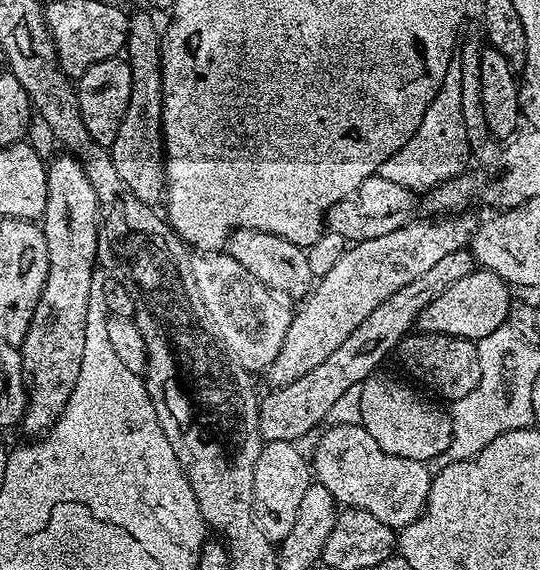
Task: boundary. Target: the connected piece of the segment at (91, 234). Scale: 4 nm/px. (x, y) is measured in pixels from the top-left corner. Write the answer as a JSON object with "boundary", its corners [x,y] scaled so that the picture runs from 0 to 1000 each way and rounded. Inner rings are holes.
{"boundary":[[[113,268],[100,286],[93,284],[87,293],[87,367],[76,375],[76,405],[87,416],[87,493],[80,500],[80,514],[65,535],[65,549],[57,556],[57,570],[50,577],[50,591],[43,591],[37,605],[39,639],[46,649],[46,663],[52,672],[50,705],[46,711],[46,728],[39,733],[37,747],[48,749],[56,756],[56,765],[69,767],[91,754],[104,742],[107,732],[117,725],[124,704],[131,696],[131,682],[139,682],[139,668],[146,668],[146,646],[154,640],[154,591],[157,589],[157,572],[161,570],[161,553],[169,547],[169,530],[165,521],[172,514],[172,468],[181,467],[180,458],[180,400],[183,396],[183,379],[180,374],[180,347],[176,332],[169,332],[169,318],[161,318],[161,304],[150,295],[150,284],[135,277],[126,268]]]}

